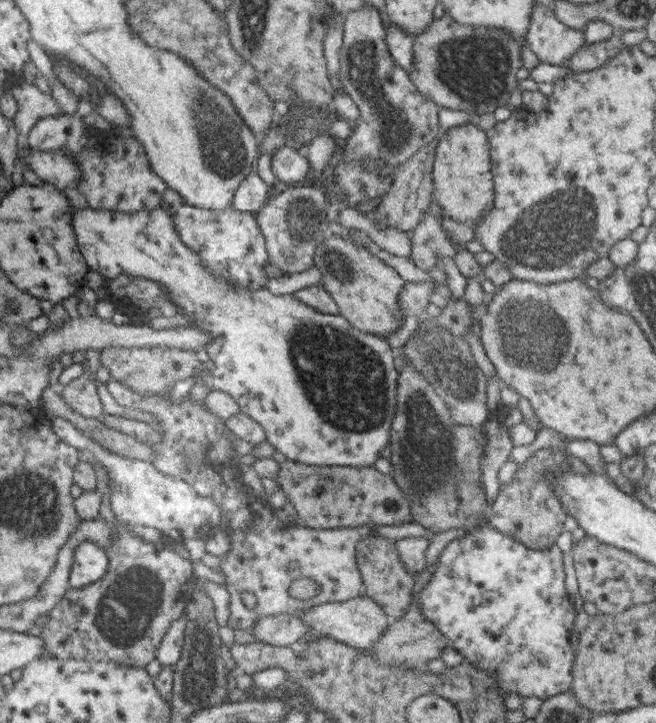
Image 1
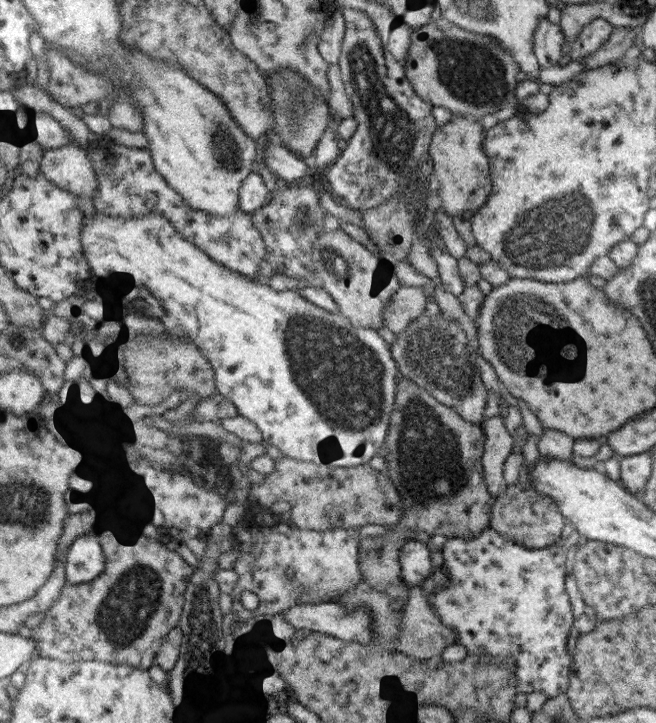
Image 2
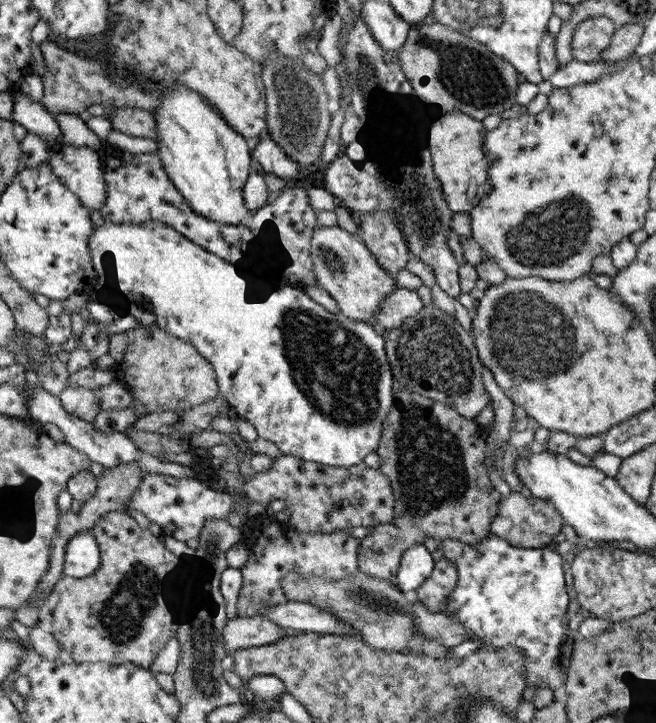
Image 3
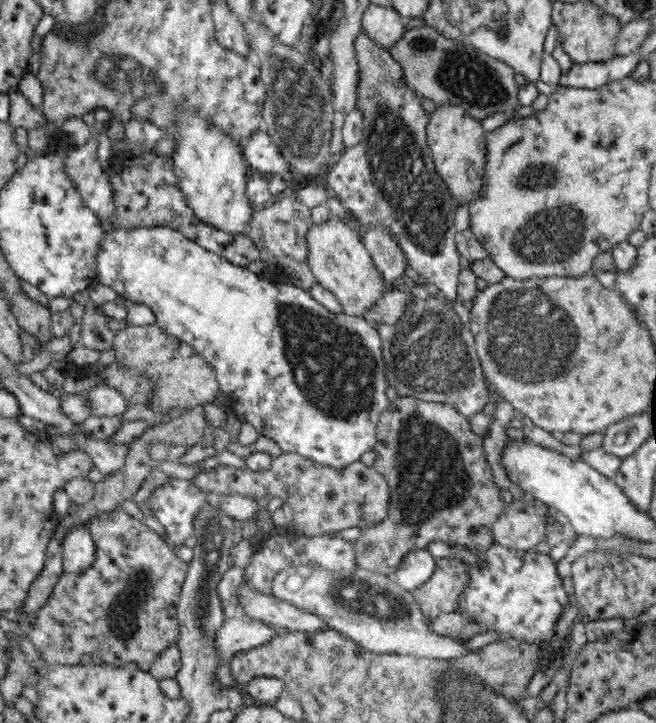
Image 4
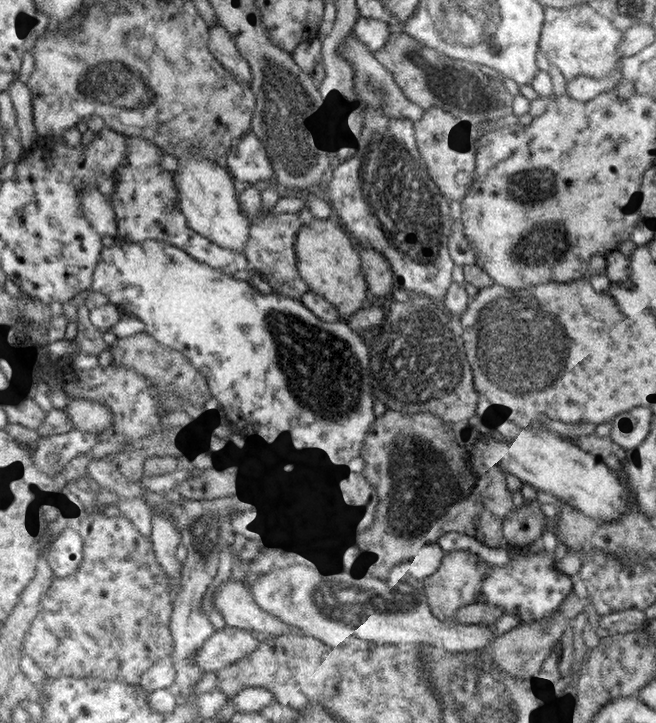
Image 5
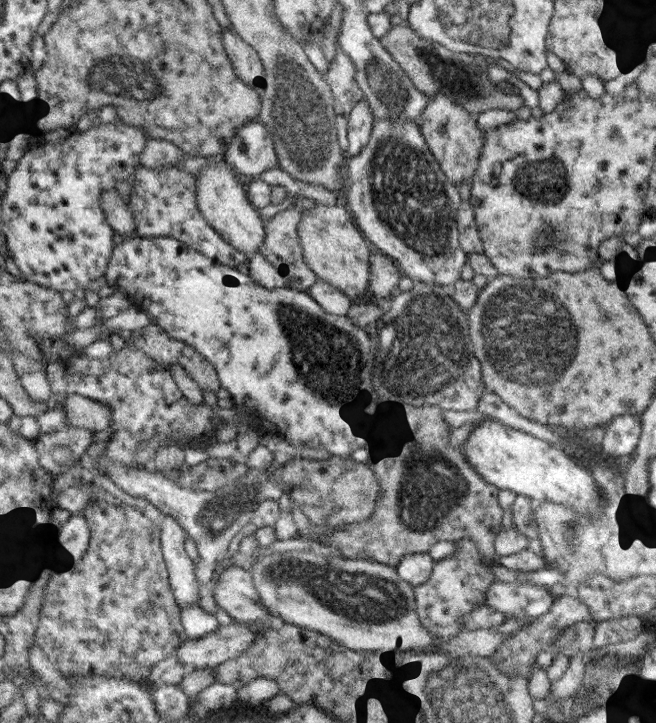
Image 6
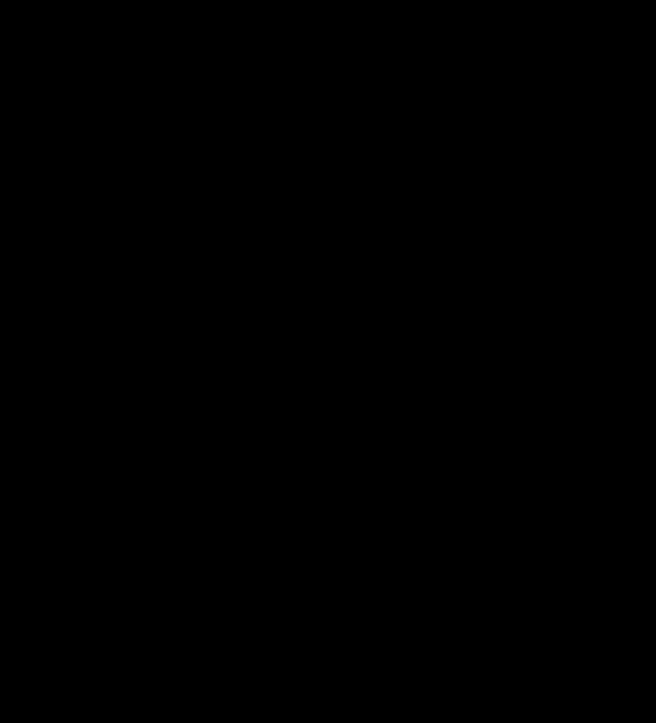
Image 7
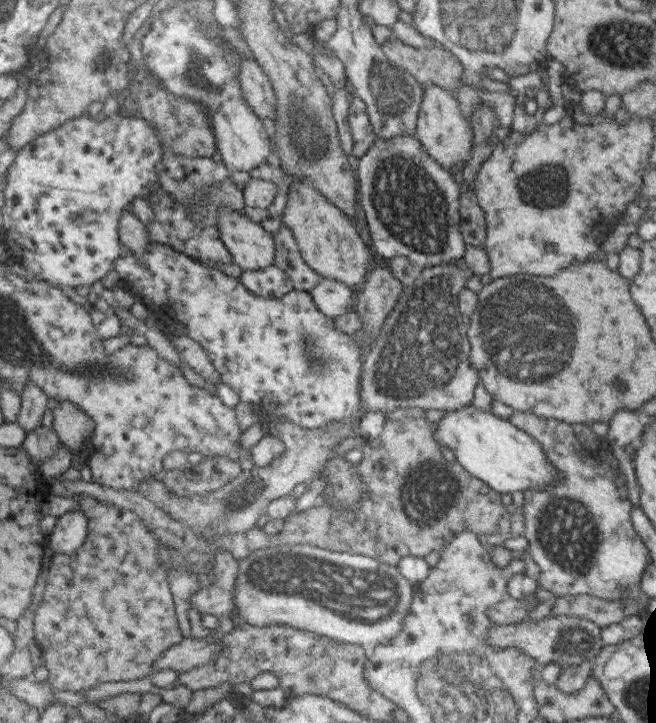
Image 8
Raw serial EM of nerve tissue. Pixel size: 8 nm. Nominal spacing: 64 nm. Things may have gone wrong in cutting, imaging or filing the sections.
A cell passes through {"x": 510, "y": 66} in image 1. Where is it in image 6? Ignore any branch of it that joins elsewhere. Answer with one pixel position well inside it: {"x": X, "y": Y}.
{"x": 434, "y": 69}

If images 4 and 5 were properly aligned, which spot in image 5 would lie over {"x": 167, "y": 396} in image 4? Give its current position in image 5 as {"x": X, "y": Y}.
{"x": 159, "y": 404}

